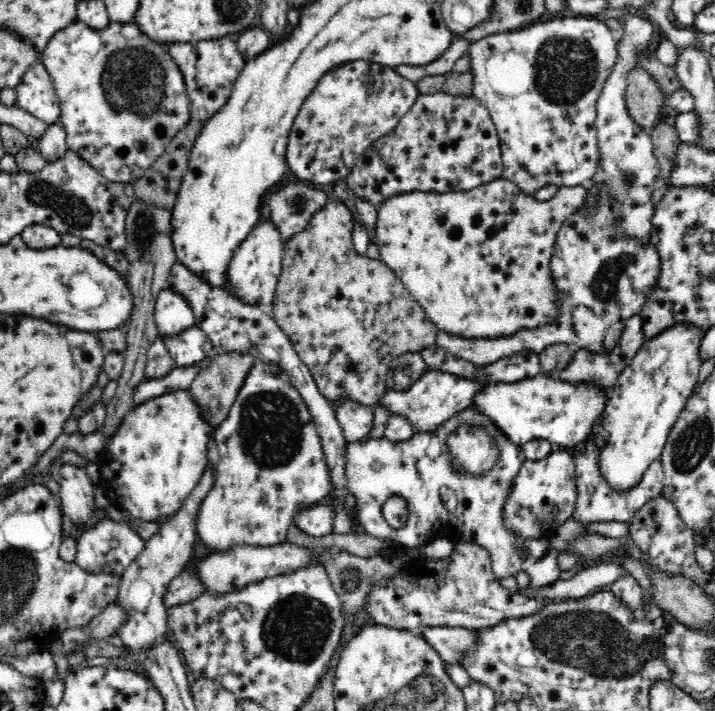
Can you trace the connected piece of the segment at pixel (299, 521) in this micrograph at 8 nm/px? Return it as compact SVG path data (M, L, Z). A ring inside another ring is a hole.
M330 503L304 508L296 516L296 525L312 536L323 537L334 530L334 512Z

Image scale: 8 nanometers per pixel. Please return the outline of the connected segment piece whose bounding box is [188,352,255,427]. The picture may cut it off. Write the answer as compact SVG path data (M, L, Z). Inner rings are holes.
M216 353L211 358L210 364L206 366L206 370L202 370L194 379L188 391L192 395L192 401L194 401L196 409L200 411L202 417L207 419L210 426L215 427L228 417L241 384L254 363L255 360L251 357L251 354Z

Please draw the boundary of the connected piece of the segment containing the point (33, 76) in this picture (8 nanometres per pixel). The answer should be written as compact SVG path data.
M43 62L25 72L15 89L18 95L16 104L20 109L30 112L47 125L59 124L60 101Z

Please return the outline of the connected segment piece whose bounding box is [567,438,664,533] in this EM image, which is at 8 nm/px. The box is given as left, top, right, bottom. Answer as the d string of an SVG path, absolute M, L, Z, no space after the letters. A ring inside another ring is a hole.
M588 438L584 442L576 443L567 448L575 460L576 482L579 498L575 506L571 519L587 528L588 533L592 533L592 524L596 522L610 522L610 520L630 522L636 511L643 507L651 498L658 496L663 490L664 471L661 460L653 460L641 479L626 491L616 491L606 479L604 473L600 471L600 449L594 443L594 439Z

